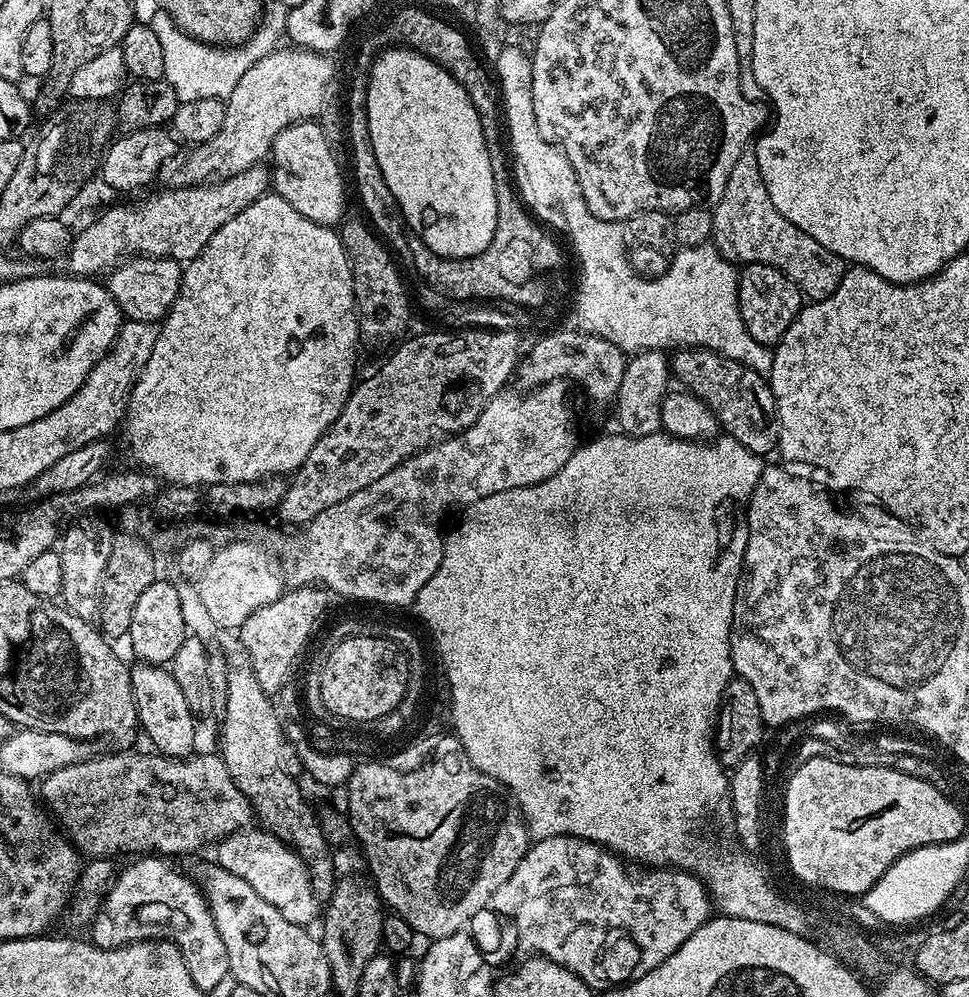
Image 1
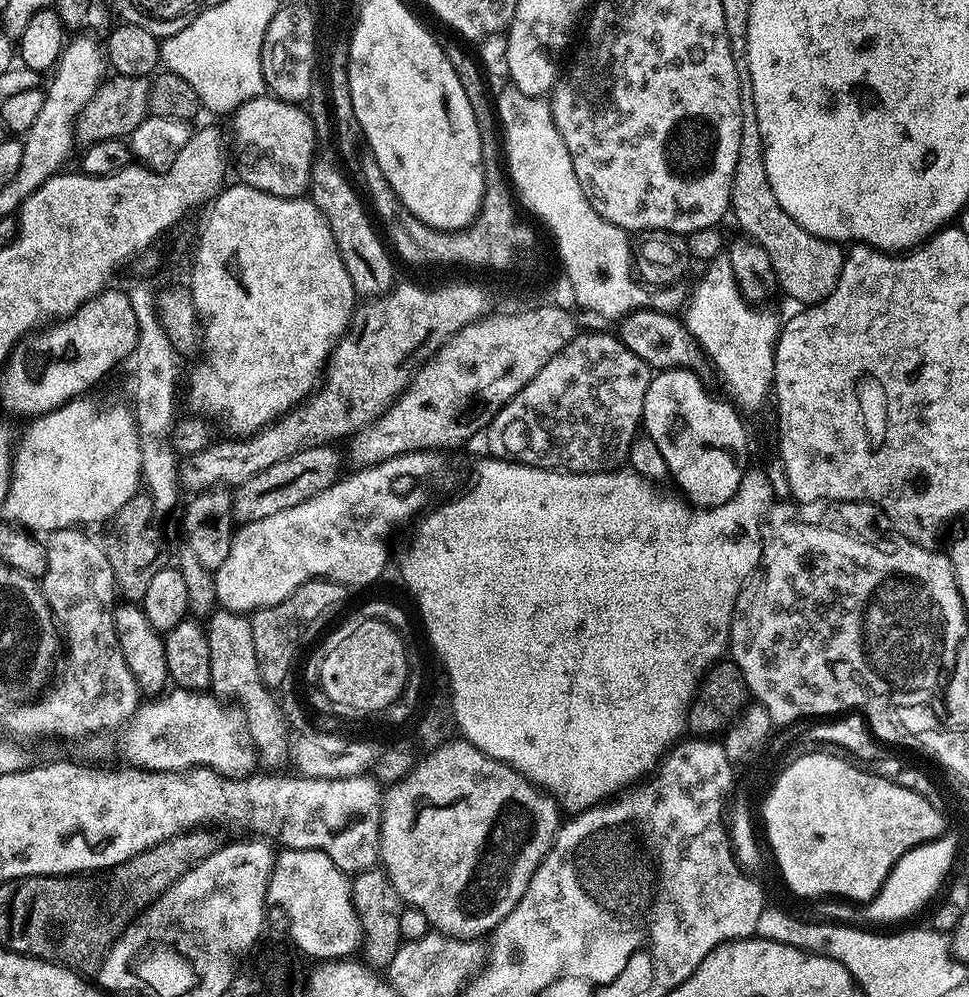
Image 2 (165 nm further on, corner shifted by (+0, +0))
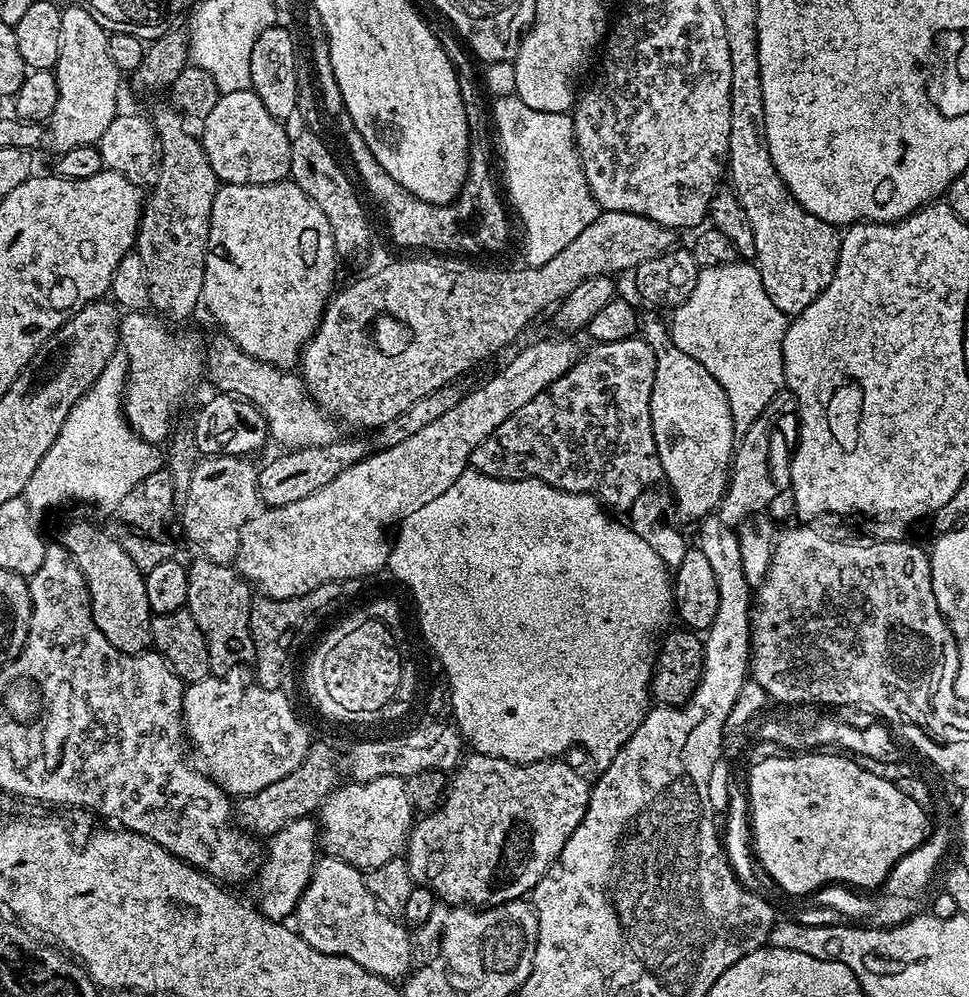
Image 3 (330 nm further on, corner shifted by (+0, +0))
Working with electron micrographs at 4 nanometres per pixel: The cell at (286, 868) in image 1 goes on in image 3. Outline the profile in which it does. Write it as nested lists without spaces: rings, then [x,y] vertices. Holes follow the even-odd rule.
[[[324,854],[317,859],[310,882],[296,903],[295,920],[295,931],[314,950],[350,958],[383,980],[403,981],[413,967],[414,940],[409,929],[385,912],[374,894],[366,890],[364,872],[336,856]]]

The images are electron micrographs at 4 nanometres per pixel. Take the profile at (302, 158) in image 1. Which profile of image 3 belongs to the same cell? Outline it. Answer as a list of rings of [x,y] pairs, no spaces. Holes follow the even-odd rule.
[[[251,90],[221,95],[214,110],[202,120],[204,153],[217,181],[226,184],[273,184],[290,173],[290,132],[262,106],[262,98]]]

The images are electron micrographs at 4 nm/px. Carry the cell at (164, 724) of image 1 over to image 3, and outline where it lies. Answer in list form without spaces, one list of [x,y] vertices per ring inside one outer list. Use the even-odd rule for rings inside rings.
[[[72,520],[64,528],[64,549],[84,571],[88,579],[88,593],[92,599],[92,617],[106,634],[106,642],[120,652],[143,652],[152,643],[152,617],[150,602],[146,602],[144,573],[130,562],[130,554],[103,527],[88,520]]]

